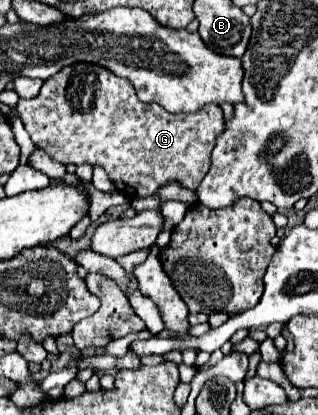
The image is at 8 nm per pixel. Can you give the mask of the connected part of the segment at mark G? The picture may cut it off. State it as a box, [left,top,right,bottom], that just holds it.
[17,64,223,198]

